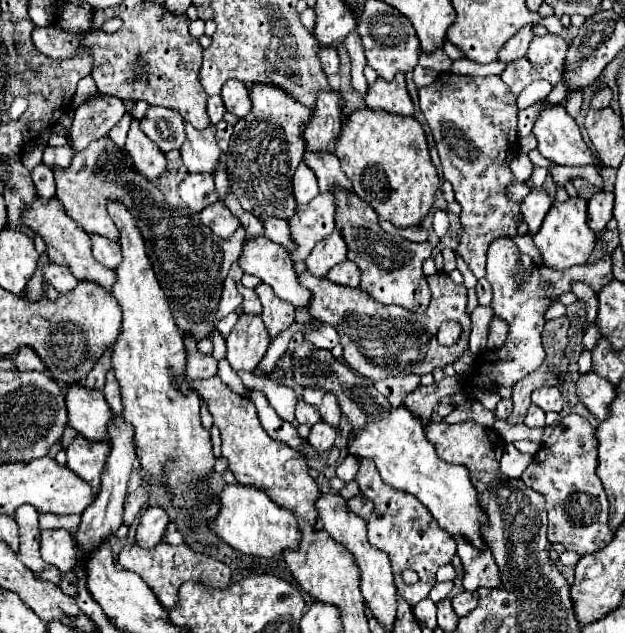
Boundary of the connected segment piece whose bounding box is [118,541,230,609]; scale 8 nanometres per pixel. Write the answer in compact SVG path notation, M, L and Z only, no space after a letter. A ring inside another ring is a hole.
M162 541L154 549L142 549L138 545L124 545L118 555L118 563L128 571L138 573L148 583L148 587L154 591L154 595L158 597L158 601L162 603L164 609L172 609L172 605L178 601L178 589L186 581L196 581L196 583L202 583L202 585L214 587L214 589L226 589L230 583L228 565L224 565L208 555L196 553L184 543L170 545L170 543Z

